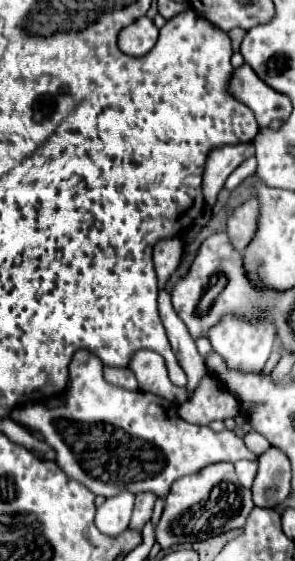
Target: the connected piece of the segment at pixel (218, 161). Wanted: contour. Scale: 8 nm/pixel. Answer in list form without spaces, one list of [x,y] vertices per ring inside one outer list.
[[[252,144],[224,146],[224,150],[216,150],[216,154],[210,154],[204,174],[204,198],[208,206],[214,206],[216,196],[224,188],[224,182],[230,176],[230,172],[250,156],[254,156]]]

